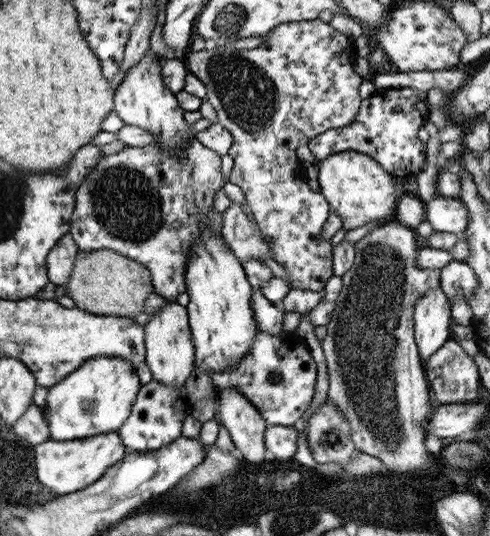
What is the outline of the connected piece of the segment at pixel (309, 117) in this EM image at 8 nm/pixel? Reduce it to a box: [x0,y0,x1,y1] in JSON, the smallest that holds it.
[183,20,365,292]

